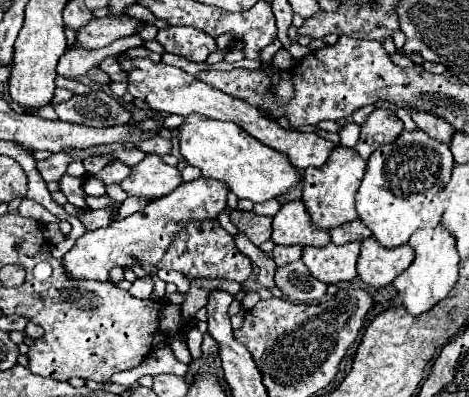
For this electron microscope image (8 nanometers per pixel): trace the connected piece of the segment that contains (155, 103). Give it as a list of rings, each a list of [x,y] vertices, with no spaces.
[[[123,54],[119,58],[119,64],[121,64],[123,72],[127,74],[127,90],[131,92],[131,96],[145,100],[153,110],[167,112],[167,114],[179,114],[179,116],[189,116],[189,114],[197,112],[197,114],[203,114],[213,120],[235,122],[245,132],[249,132],[253,138],[263,142],[265,146],[285,154],[295,168],[303,170],[307,166],[323,166],[327,162],[331,150],[335,148],[333,142],[323,140],[321,136],[317,136],[313,132],[307,134],[307,132],[299,132],[299,130],[281,128],[277,122],[267,120],[257,108],[251,108],[245,100],[233,98],[217,88],[211,88],[205,82],[197,80],[195,76],[189,76],[181,68],[169,66],[165,62],[153,62],[151,58],[123,58]]]

